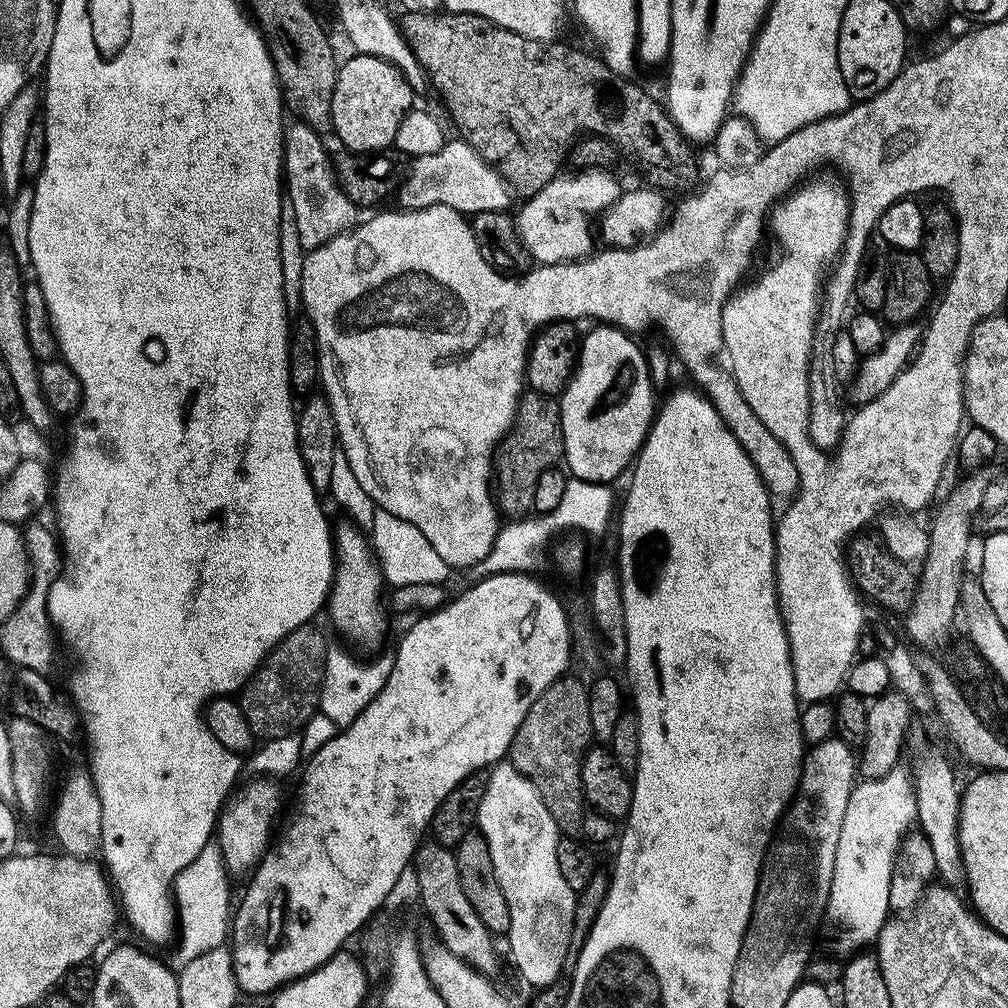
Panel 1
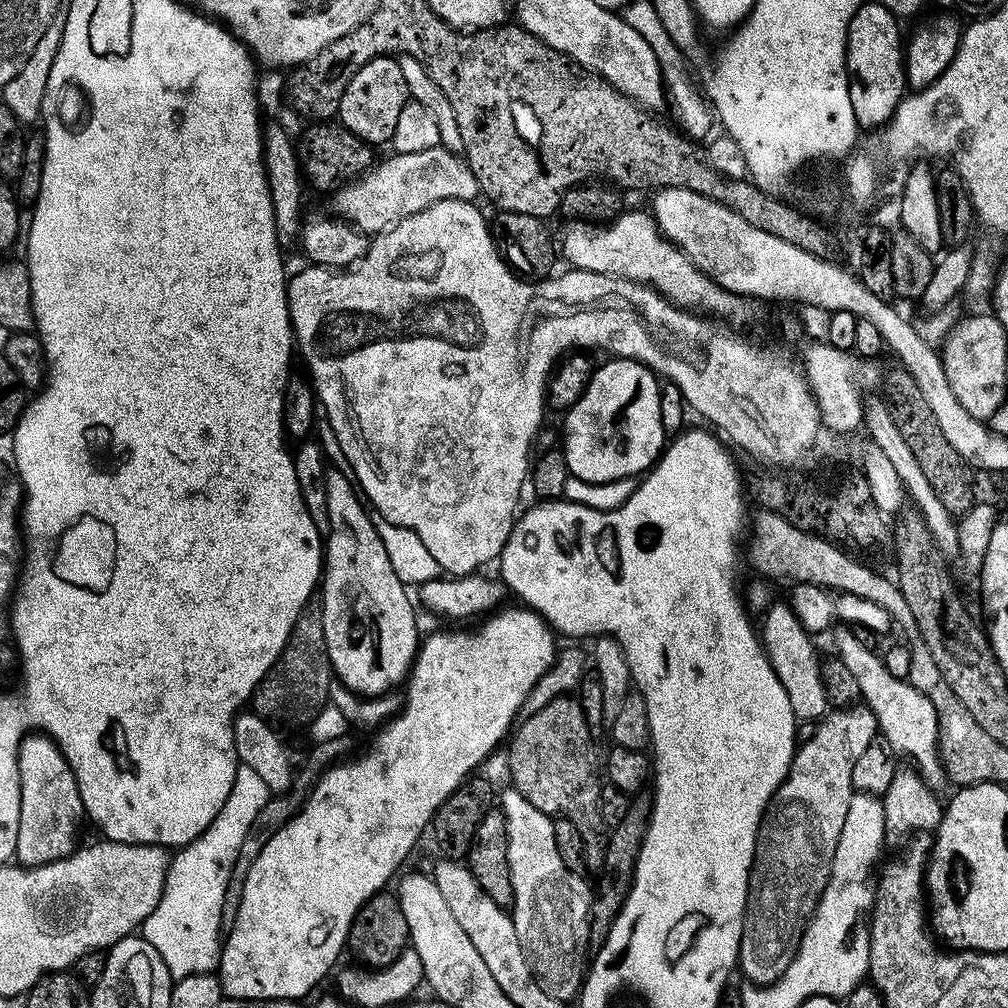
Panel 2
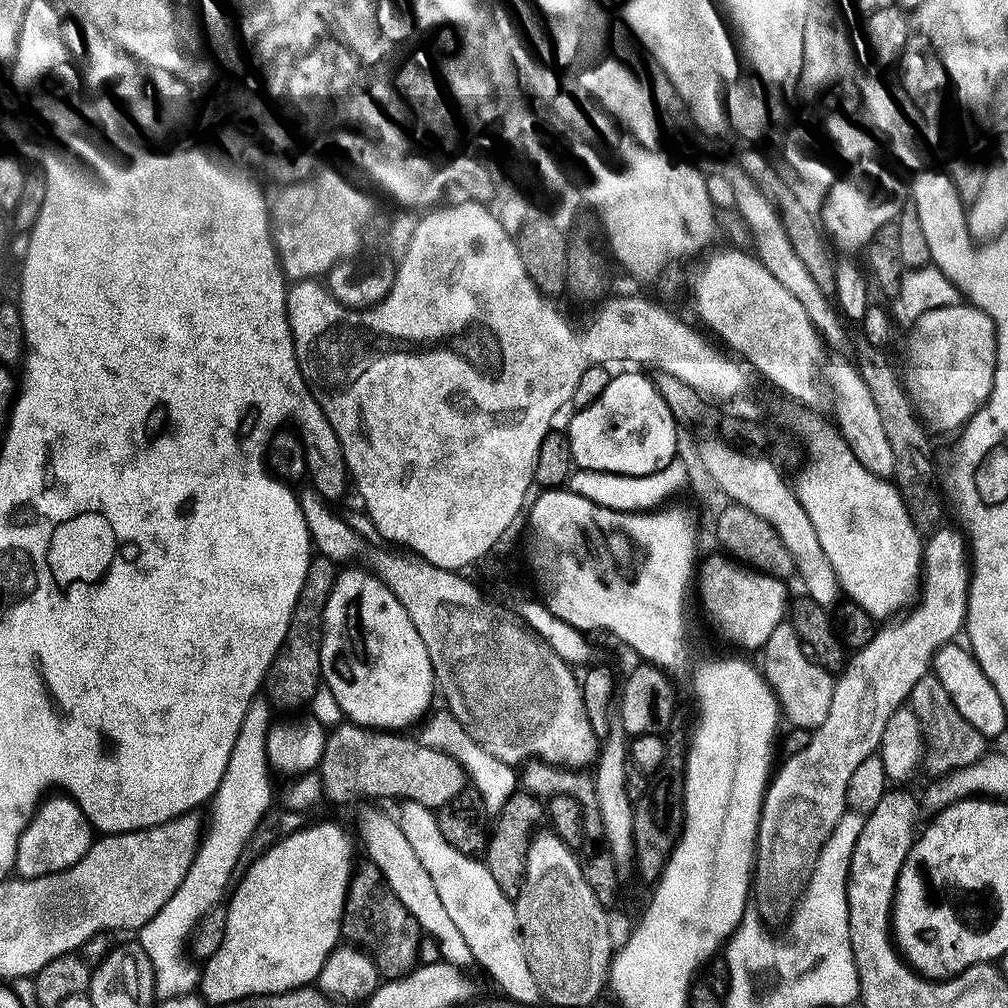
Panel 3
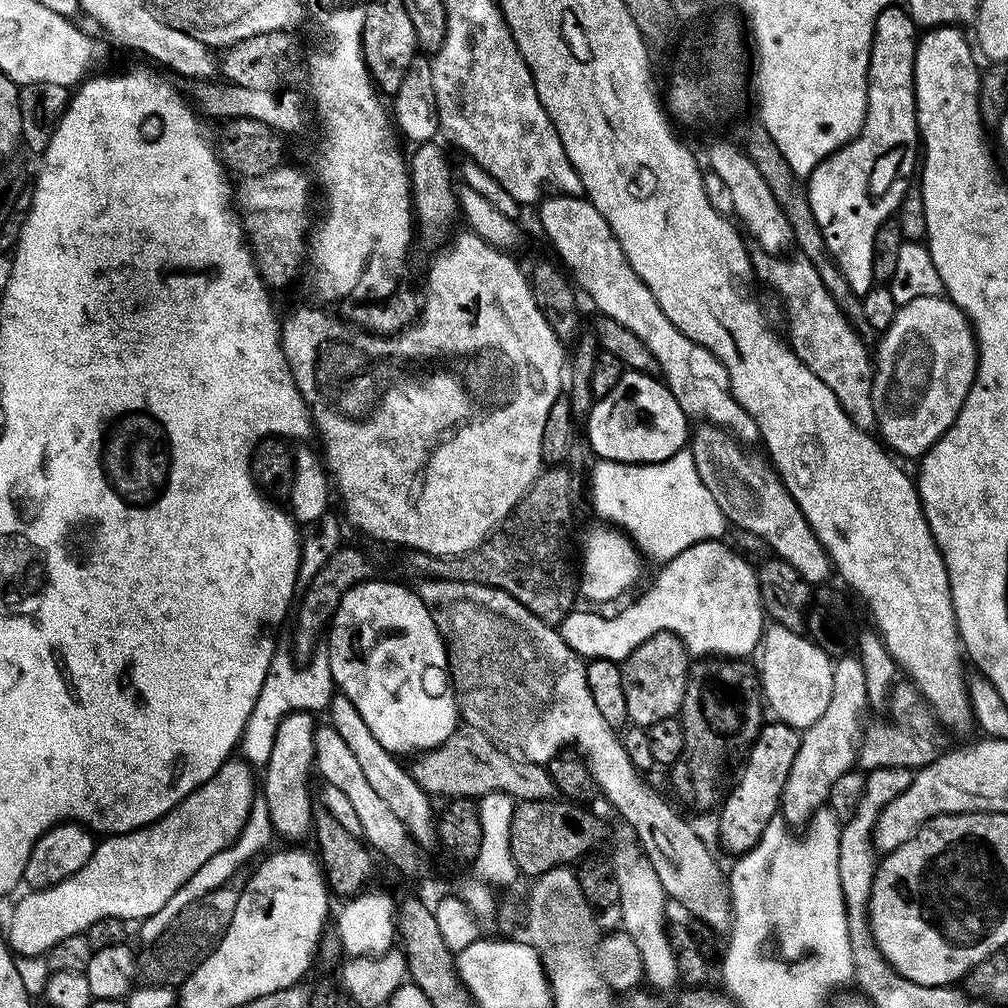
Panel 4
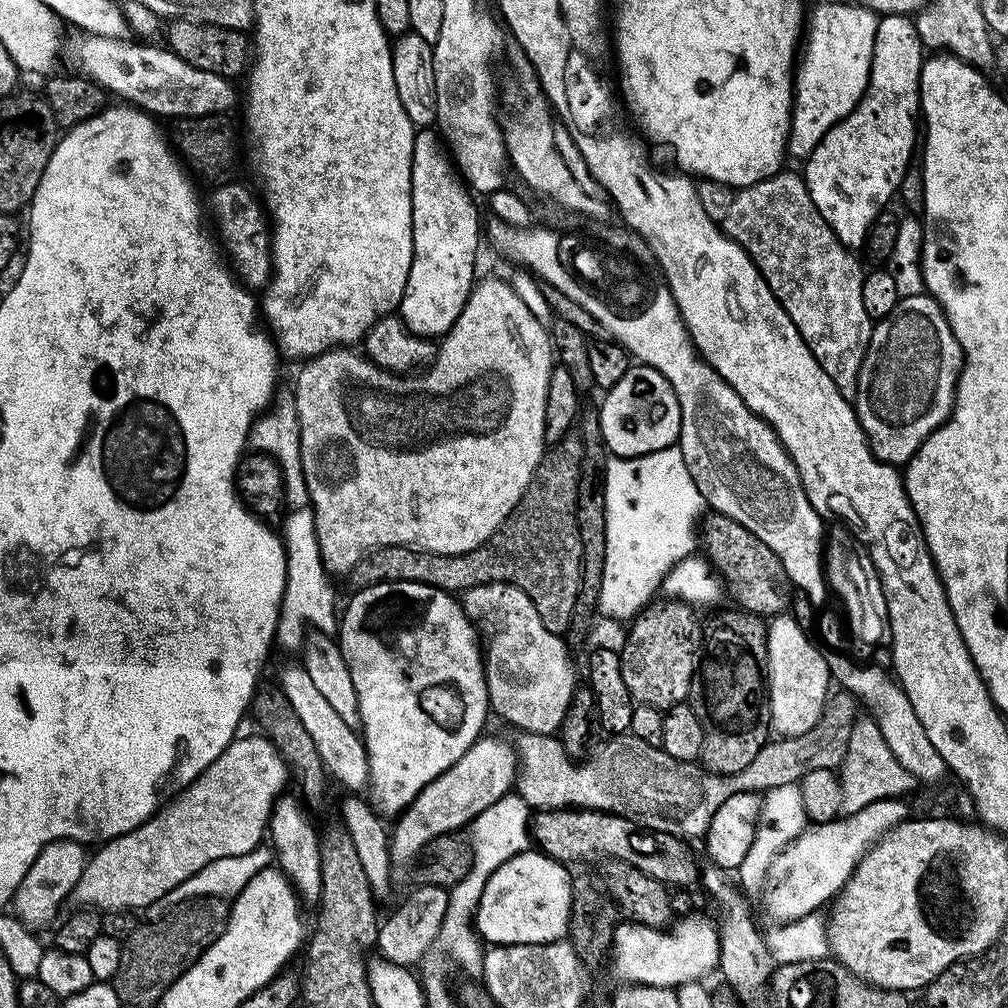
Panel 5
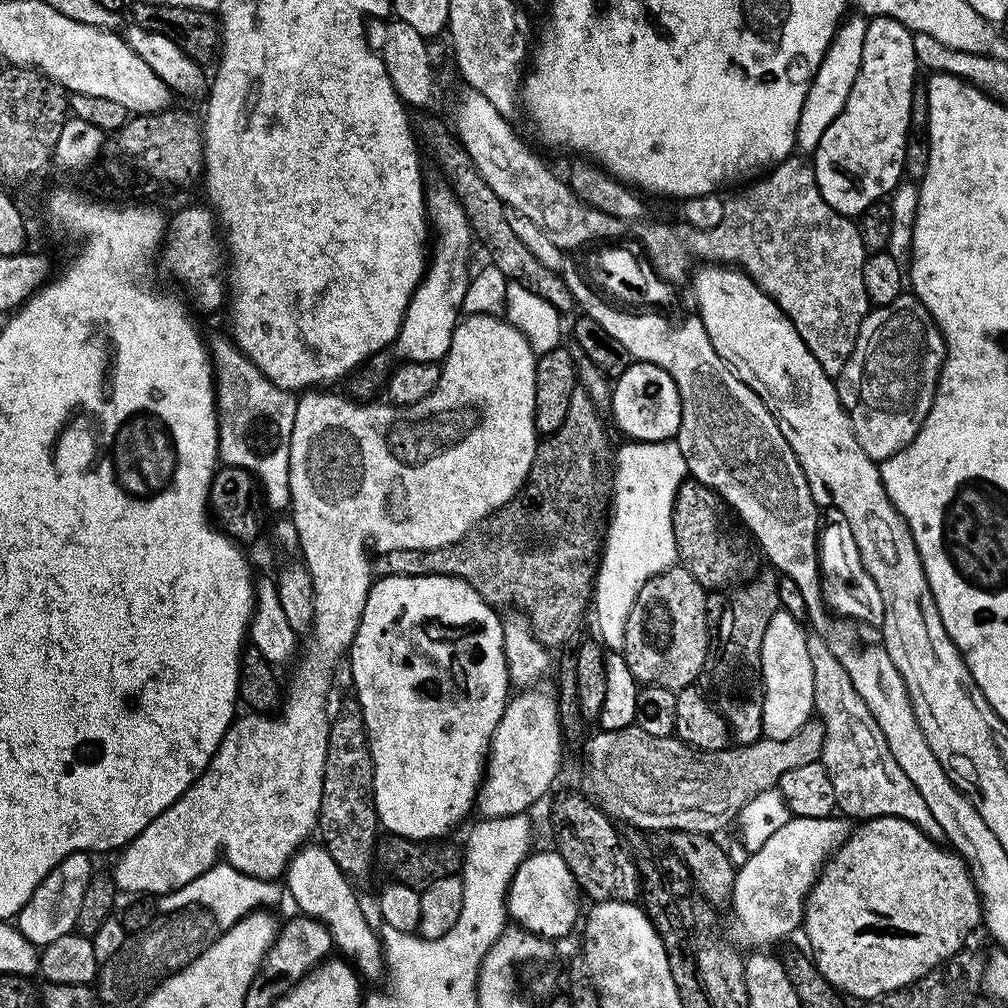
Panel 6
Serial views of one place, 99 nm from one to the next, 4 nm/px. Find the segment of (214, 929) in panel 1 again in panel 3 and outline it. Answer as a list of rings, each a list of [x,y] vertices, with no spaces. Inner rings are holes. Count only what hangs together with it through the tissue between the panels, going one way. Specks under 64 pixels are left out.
[[[259,706],[249,708],[244,715],[234,750],[230,750],[230,762],[226,762],[226,774],[222,774],[222,782],[210,801],[212,821],[209,824],[207,821],[194,862],[190,870],[186,870],[182,886],[178,886],[162,910],[158,910],[158,914],[154,914],[154,918],[150,918],[150,922],[138,930],[139,951],[152,963],[160,1000],[187,996],[197,991],[202,972],[199,967],[192,968],[191,962],[184,957],[184,943],[195,930],[196,923],[219,902],[224,887],[232,880],[238,854],[242,854],[258,822],[262,822],[264,815],[273,807],[274,792],[272,796],[272,780],[268,777],[270,765],[266,754],[269,723],[267,710]]]

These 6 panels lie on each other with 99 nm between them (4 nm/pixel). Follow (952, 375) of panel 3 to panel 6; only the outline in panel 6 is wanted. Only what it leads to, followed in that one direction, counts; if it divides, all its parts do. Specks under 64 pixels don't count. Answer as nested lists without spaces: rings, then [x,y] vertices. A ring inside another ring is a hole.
[[[901,294],[894,298],[894,302],[873,307],[864,317],[852,357],[839,377],[838,387],[840,401],[852,423],[854,438],[858,438],[858,446],[862,446],[871,460],[889,460],[918,434],[921,422],[936,397],[936,384],[940,380],[945,351],[940,327],[934,322],[930,310],[926,310],[924,303],[914,294]]]

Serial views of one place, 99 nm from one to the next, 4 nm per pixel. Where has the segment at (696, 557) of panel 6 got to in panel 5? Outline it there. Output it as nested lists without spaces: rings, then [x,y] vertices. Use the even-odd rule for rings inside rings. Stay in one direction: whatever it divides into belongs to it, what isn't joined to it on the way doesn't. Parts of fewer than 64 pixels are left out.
[[[708,514],[702,520],[703,555],[716,575],[723,581],[727,595],[737,600],[743,611],[753,616],[771,618],[789,611],[794,587],[788,580],[782,562],[758,534],[750,534],[746,526],[734,522],[734,518],[719,514]]]

